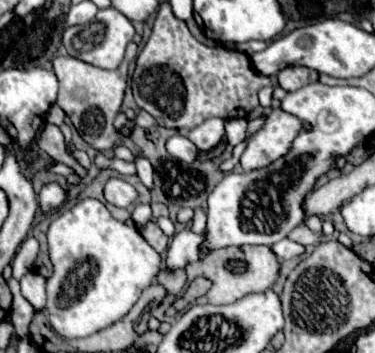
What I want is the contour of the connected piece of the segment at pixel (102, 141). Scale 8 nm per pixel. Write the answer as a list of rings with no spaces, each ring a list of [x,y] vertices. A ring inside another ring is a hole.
[[[130,43],[128,51],[126,51],[126,59],[122,61],[120,69],[114,69],[114,71],[100,69],[96,65],[84,63],[76,57],[70,57],[70,55],[54,59],[54,73],[56,73],[58,83],[60,83],[56,103],[72,119],[72,123],[78,129],[78,133],[82,135],[82,139],[98,151],[112,149],[116,139],[118,139],[118,129],[114,127],[114,119],[116,119],[120,105],[124,101],[126,81],[128,81],[128,65],[132,59],[136,59],[136,55],[138,55],[138,49],[134,43]]]

